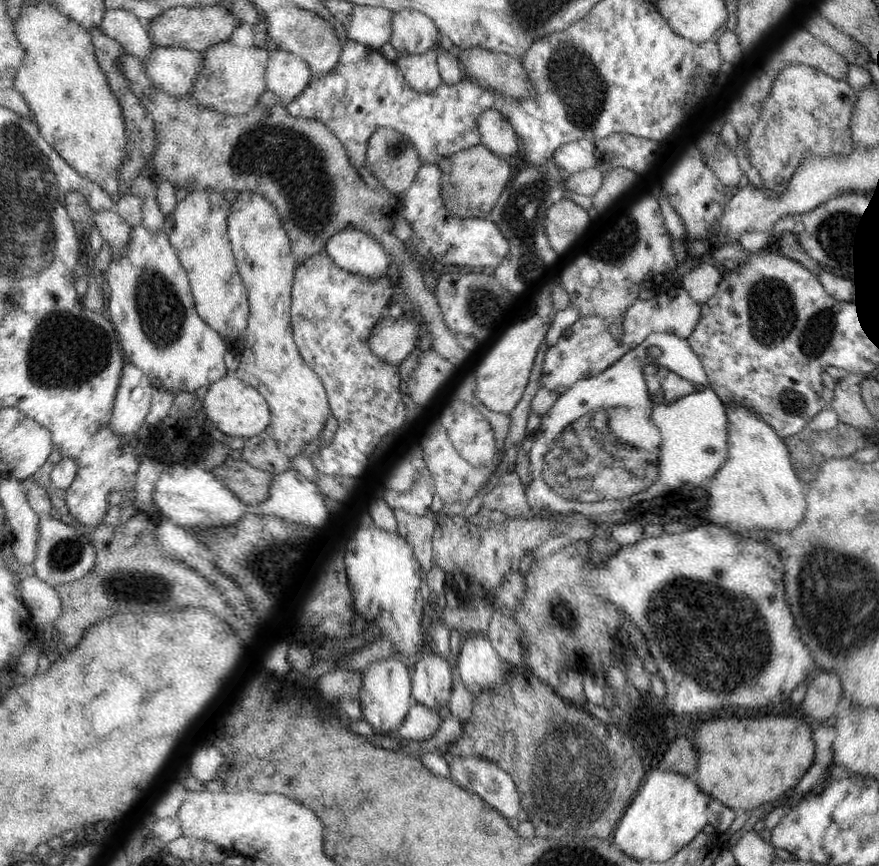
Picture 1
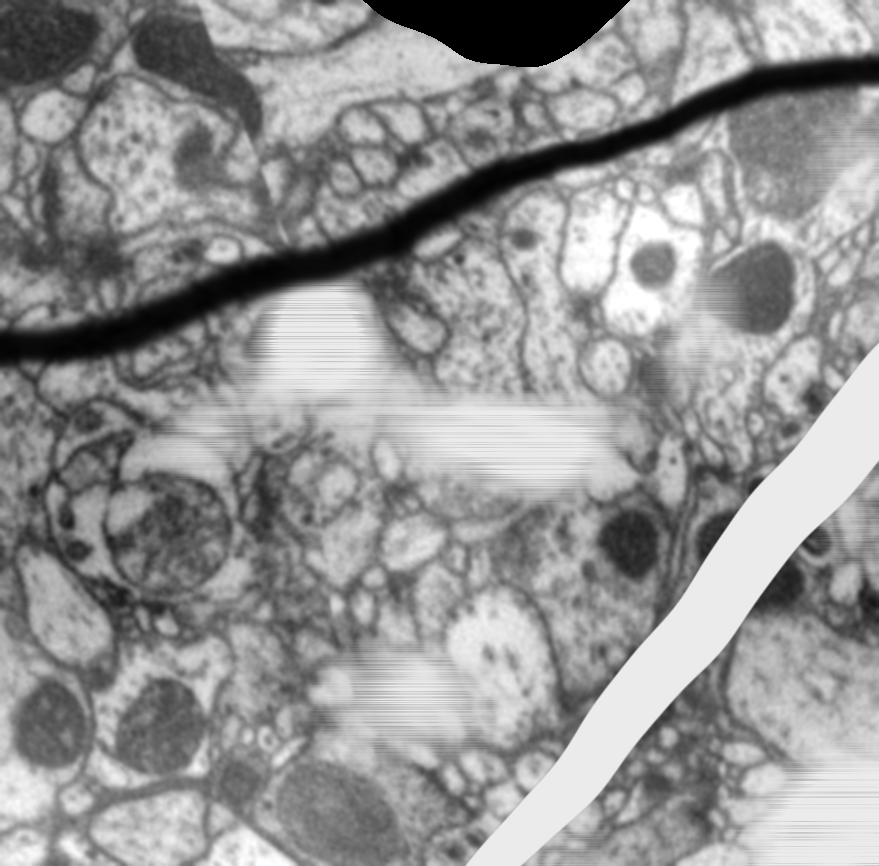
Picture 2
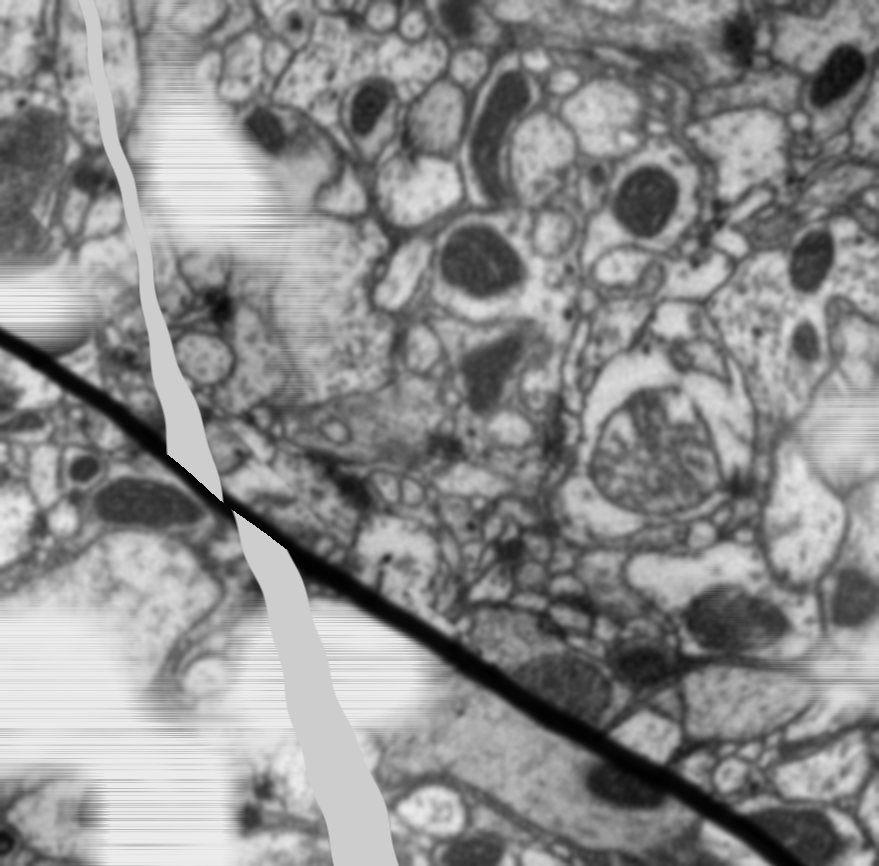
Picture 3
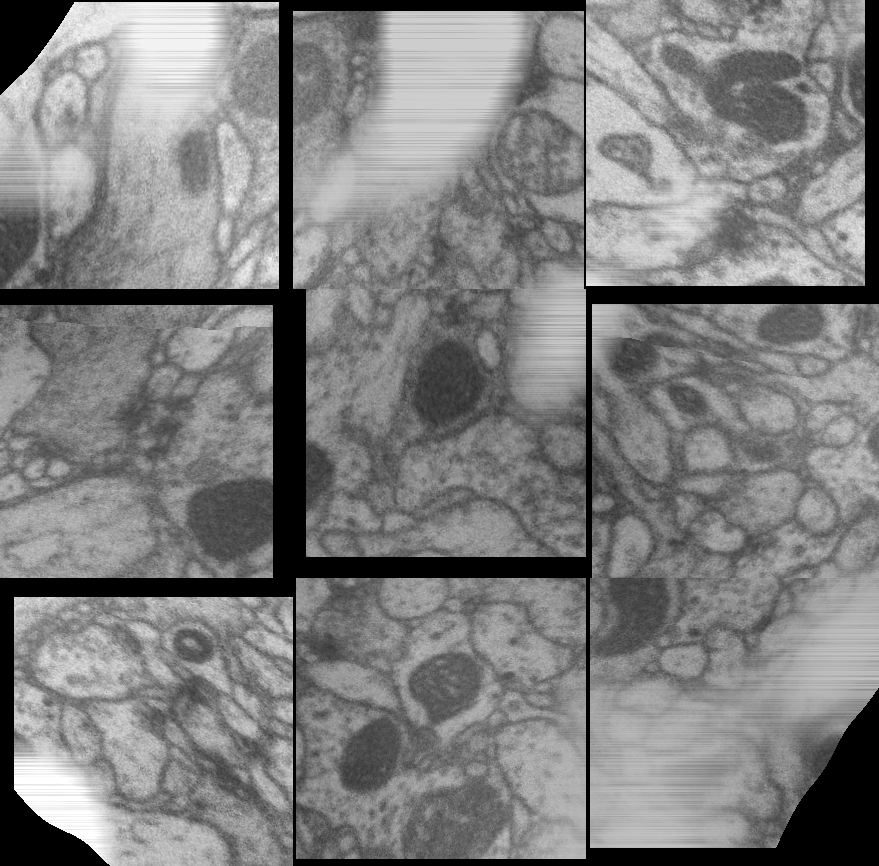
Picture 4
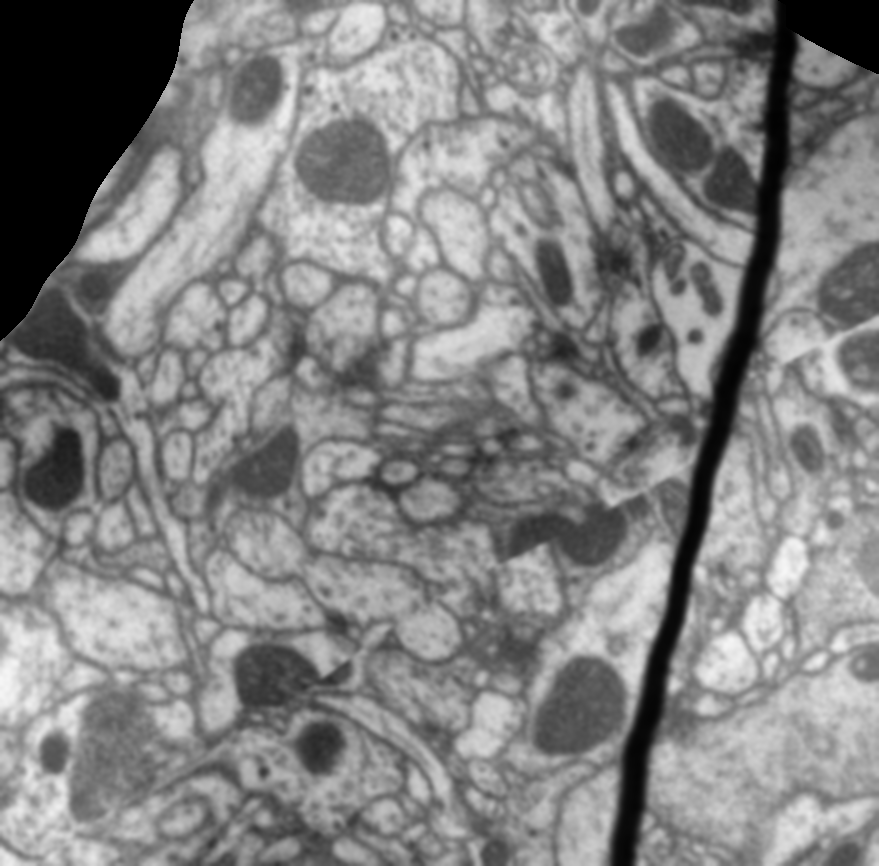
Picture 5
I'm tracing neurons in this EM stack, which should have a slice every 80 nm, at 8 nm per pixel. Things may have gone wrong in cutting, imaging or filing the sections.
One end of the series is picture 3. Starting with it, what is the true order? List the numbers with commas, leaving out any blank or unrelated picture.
3, 2, 1, 4, 5

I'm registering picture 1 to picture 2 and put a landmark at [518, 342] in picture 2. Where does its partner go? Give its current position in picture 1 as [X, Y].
[314, 373]

